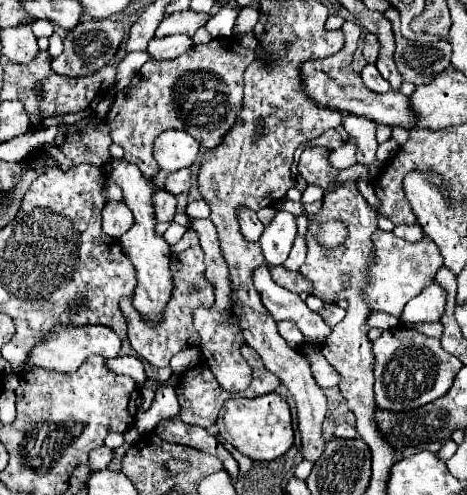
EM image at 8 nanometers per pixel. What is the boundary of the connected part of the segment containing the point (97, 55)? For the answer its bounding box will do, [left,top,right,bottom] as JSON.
[52,19,124,75]

